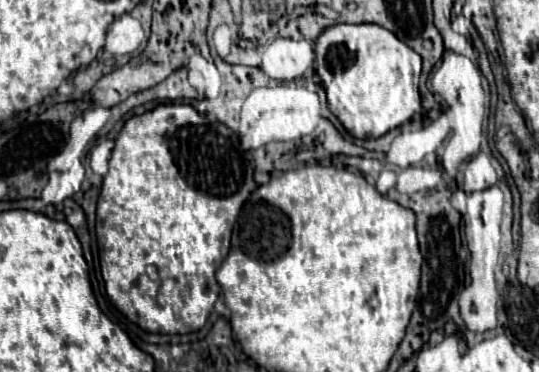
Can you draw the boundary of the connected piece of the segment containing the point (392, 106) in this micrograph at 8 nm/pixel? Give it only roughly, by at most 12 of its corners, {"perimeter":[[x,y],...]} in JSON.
{"perimeter":[[377,24],[315,42],[329,108],[355,138],[422,111],[421,58]]}

